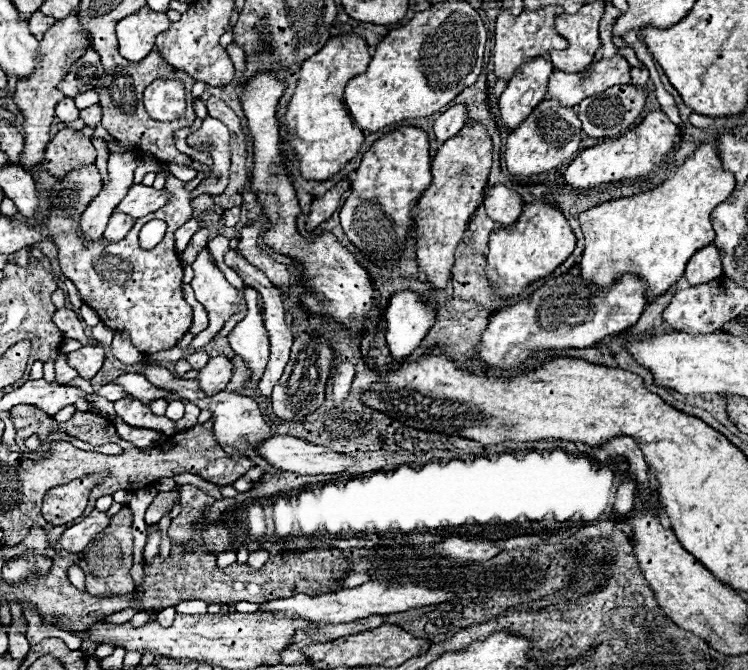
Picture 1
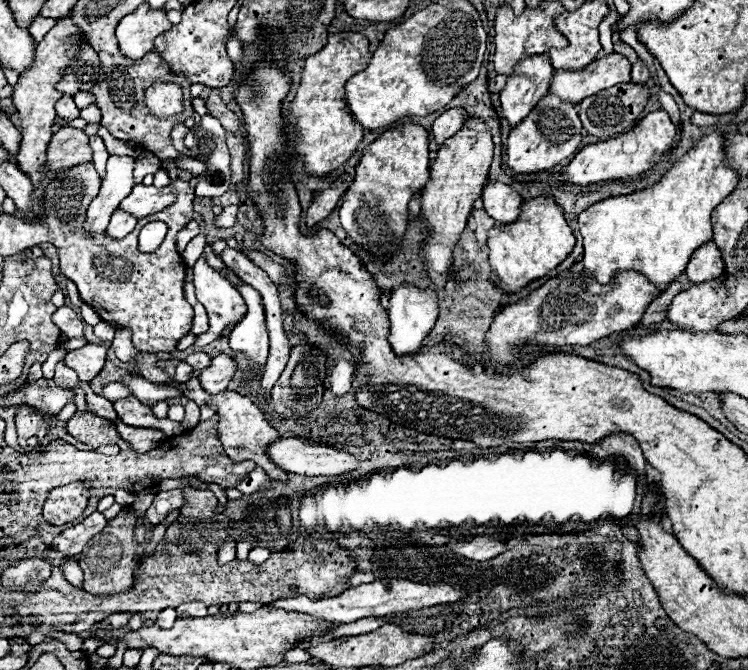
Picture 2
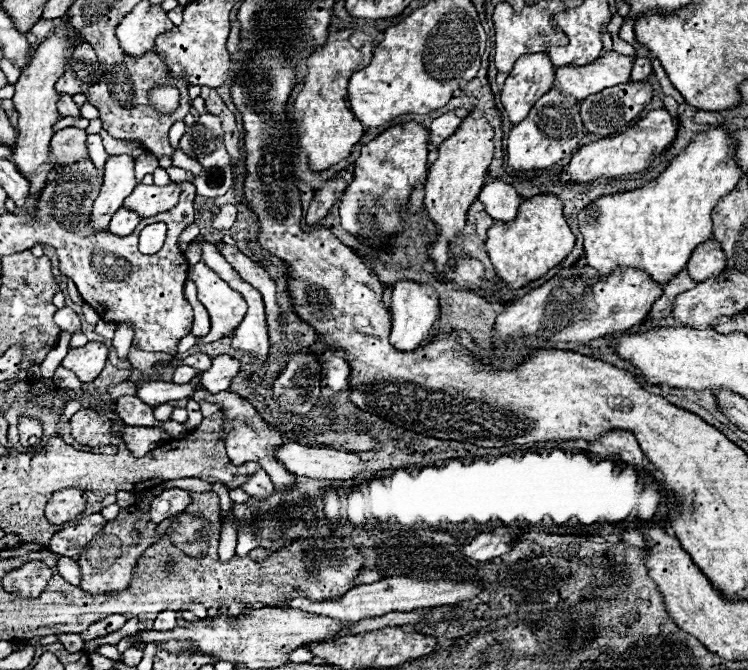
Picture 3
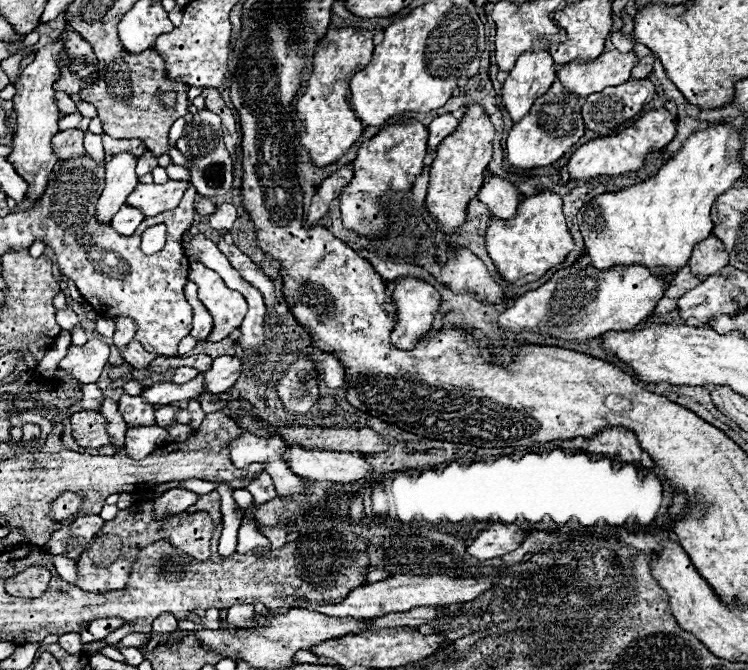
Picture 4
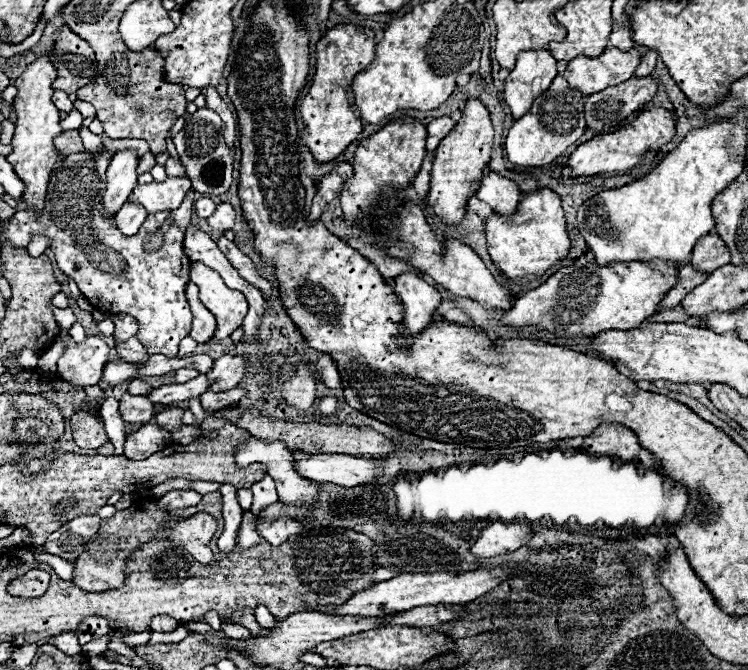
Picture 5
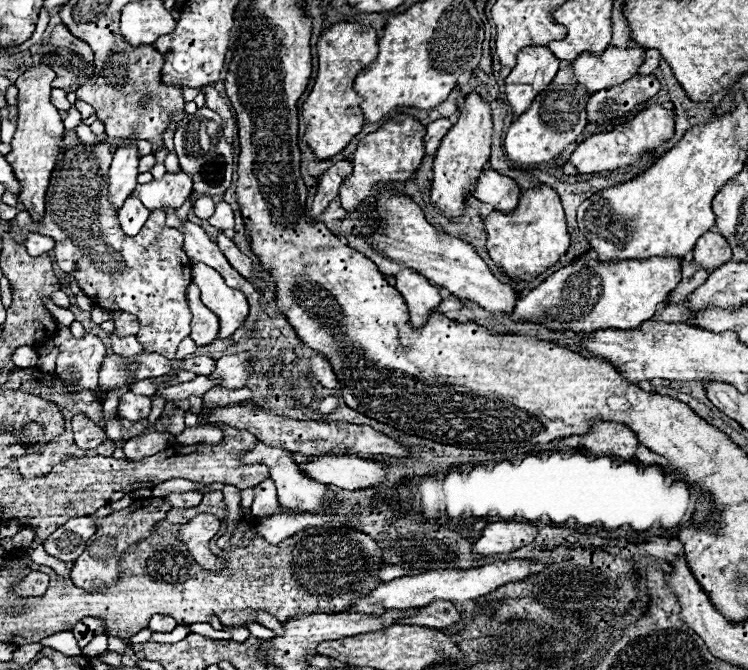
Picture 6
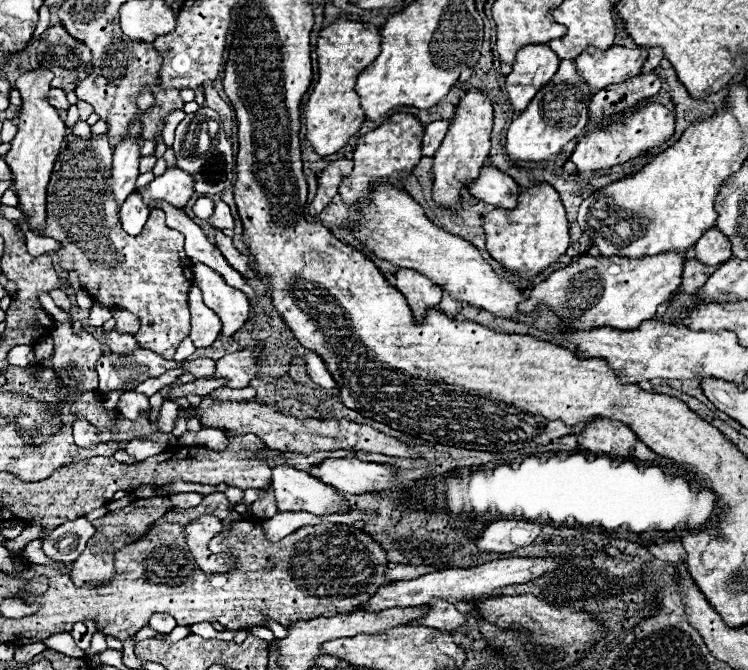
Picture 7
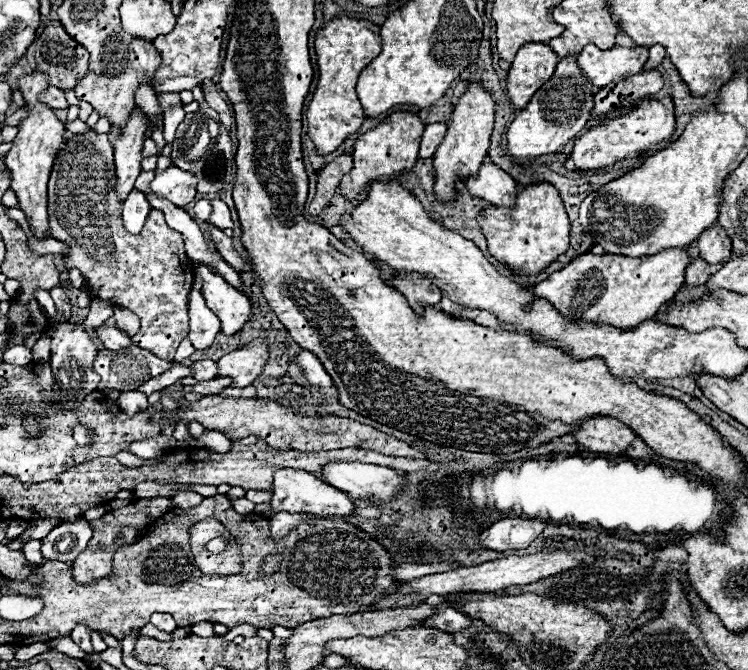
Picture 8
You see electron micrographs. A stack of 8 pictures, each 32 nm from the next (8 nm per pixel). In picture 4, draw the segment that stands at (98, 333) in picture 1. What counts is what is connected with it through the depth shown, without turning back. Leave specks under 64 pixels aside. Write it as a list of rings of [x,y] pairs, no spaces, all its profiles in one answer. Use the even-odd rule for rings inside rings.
[[[100,318],[96,321],[96,330],[106,338],[112,338],[115,332],[115,322],[112,319]]]

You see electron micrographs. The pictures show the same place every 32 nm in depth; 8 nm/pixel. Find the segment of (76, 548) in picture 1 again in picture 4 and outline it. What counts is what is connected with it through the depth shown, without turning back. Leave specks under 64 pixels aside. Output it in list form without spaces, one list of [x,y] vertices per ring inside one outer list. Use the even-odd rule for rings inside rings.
[[[98,514],[74,518],[70,524],[64,524],[50,536],[44,550],[76,560],[86,550],[86,544],[92,540],[92,536],[100,530],[102,524],[104,520]]]

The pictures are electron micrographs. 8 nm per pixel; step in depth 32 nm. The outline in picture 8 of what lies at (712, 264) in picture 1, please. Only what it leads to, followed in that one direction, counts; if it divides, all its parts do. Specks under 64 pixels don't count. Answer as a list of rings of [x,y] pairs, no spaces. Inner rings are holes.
[[[712,224],[710,228],[706,228],[700,234],[698,250],[700,250],[700,258],[704,258],[710,264],[716,264],[724,258],[730,258],[732,240],[728,238],[728,234],[722,228],[718,228],[718,224]]]

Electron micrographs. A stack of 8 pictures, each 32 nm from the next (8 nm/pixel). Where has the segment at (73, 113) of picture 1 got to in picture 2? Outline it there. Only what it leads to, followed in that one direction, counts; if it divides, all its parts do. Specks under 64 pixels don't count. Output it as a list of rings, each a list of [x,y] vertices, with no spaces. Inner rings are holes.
[[[62,96],[62,98],[56,102],[56,112],[58,112],[60,118],[70,118],[70,120],[78,118],[78,108],[76,108],[72,96]]]

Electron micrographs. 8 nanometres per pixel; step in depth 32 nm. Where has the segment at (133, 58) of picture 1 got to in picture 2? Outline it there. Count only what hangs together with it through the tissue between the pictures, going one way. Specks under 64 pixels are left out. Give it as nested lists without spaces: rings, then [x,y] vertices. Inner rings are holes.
[[[148,2],[140,4],[116,26],[122,54],[132,60],[140,60],[154,48],[154,38],[162,32],[168,32],[168,28],[172,28],[172,22],[164,10],[150,8]]]

